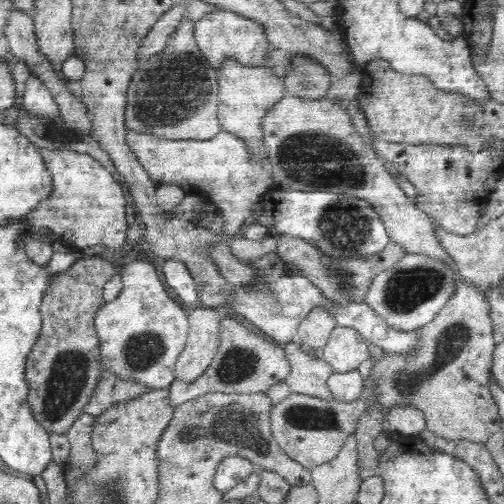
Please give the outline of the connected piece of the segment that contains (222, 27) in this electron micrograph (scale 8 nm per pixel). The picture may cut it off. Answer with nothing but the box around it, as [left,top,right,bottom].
[195,9,275,69]

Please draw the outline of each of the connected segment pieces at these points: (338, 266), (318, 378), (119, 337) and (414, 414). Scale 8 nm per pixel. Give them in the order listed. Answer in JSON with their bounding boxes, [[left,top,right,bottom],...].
[[275,233,406,304],[282,339,335,400],[94,259,190,389],[383,406,425,435]]

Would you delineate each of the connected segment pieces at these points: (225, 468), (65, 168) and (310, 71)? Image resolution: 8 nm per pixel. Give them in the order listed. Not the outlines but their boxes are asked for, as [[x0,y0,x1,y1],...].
[[212,456,256,493],[25,149,126,254],[282,54,332,99]]

